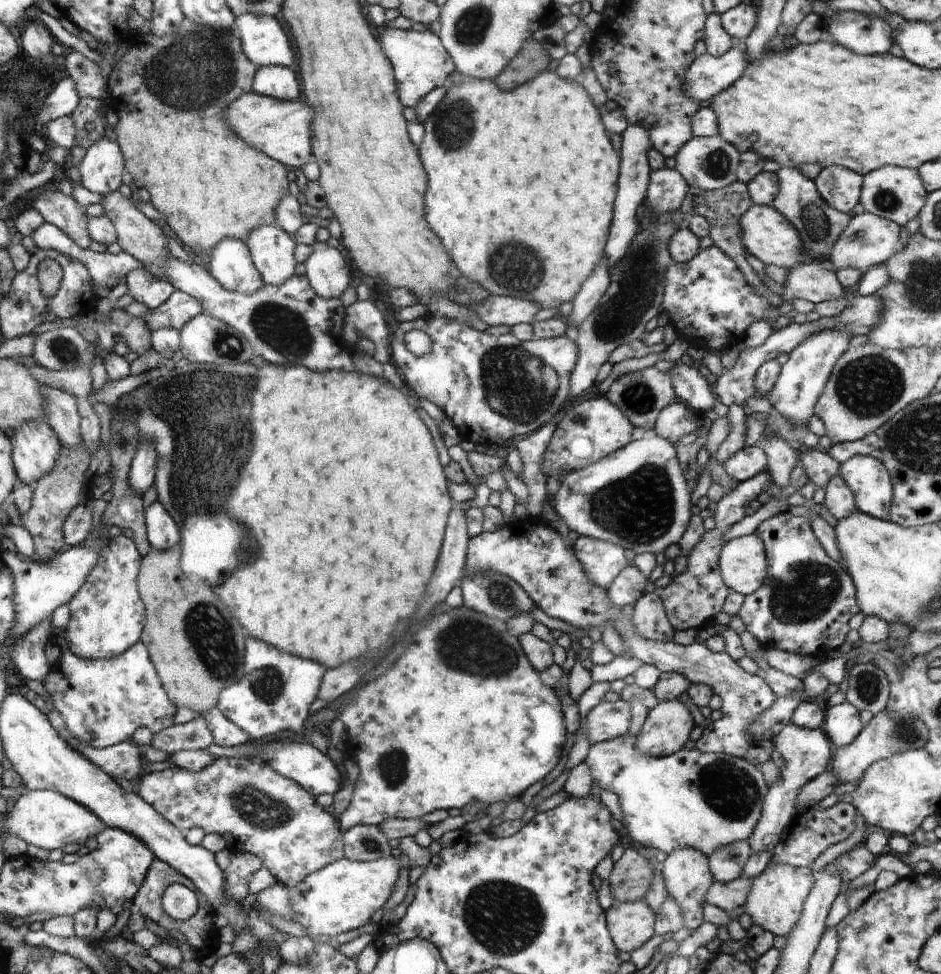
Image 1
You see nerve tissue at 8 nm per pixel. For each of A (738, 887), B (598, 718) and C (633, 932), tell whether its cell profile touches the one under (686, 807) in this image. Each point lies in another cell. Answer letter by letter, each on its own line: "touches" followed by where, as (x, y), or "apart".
A: apart
B: touches (610, 738)
C: apart

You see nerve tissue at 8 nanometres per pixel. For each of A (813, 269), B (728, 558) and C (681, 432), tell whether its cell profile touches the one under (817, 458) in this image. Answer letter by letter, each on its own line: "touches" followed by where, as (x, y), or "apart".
A: apart
B: apart
C: apart

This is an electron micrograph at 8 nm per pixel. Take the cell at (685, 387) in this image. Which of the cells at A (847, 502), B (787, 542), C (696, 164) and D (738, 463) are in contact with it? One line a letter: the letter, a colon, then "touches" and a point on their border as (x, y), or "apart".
A: apart
B: apart
C: apart
D: apart

